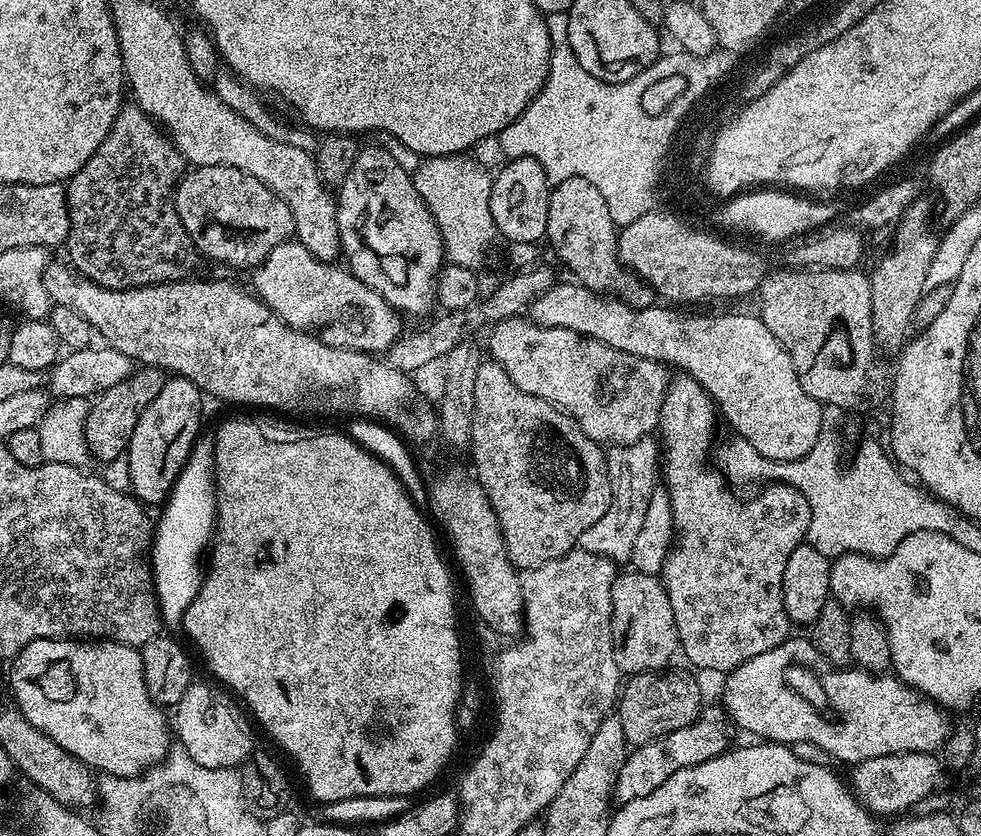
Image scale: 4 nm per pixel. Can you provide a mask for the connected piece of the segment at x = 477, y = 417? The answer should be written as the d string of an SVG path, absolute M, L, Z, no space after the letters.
M482 362L474 381L472 438L474 475L490 498L502 526L502 538L517 569L537 568L562 558L579 545L582 534L606 514L612 501L605 449L588 437L571 416L510 382L510 374L495 362Z

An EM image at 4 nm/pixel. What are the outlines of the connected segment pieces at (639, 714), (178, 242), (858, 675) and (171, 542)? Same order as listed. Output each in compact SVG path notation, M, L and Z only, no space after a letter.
M672 671L637 672L623 681L618 697L618 715L629 745L648 743L674 730L682 730L682 726L694 722L700 715L700 688L695 678Z
M135 104L121 107L110 134L65 187L71 220L66 249L76 271L106 289L152 287L187 279L196 266L198 253L175 204L175 187L185 171L184 156L156 121Z
M795 638L783 640L781 644L774 646L774 650L766 650L766 654L758 654L758 658L750 658L746 662L742 662L742 666L738 666L733 672L727 673L723 680L724 701L722 701L722 707L737 729L745 728L746 731L753 732L756 735L753 737L763 738L765 741L777 744L789 746L813 744L814 747L821 748L822 751L829 752L830 755L837 756L840 760L845 760L845 765L848 766L862 762L866 758L882 758L886 754L902 754L903 752L935 753L940 750L936 748L942 747L943 744L945 747L950 736L950 727L948 728L949 713L921 692L917 692L915 688L910 687L909 684L903 684L899 676L895 674L873 674L857 666L833 666L817 652L815 644L808 638L804 638L804 640L795 640Z
M201 431L197 436L172 492L162 505L160 520L155 521L152 538L152 580L160 603L160 619L165 625L179 629L184 615L194 602L202 583L202 557L209 547L216 527L216 433Z

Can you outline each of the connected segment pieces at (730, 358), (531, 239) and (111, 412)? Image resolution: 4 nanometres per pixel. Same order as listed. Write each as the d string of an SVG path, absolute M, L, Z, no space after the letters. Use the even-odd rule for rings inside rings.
M556 282L552 285L552 288L546 290L532 301L530 305L530 319L532 323L541 324L546 327L569 328L570 330L580 333L582 336L589 336L592 340L602 342L614 350L628 352L631 356L658 360L665 366L673 366L672 364L674 364L678 367L676 369L694 377L695 380L706 389L708 395L712 397L713 402L716 404L723 423L725 420L725 422L736 431L733 433L735 433L739 439L750 442L750 446L754 446L754 450L758 450L758 454L762 454L768 460L797 460L806 454L810 454L814 442L818 442L820 433L825 427L824 416L820 413L820 411L822 411L822 405L819 400L810 398L810 394L806 394L806 390L802 390L802 382L798 382L798 374L794 370L794 362L790 362L790 354L784 349L782 342L778 342L778 338L774 338L774 334L770 334L770 330L761 322L759 315L752 314L752 316L747 316L744 312L720 312L717 316L687 316L687 314L684 313L687 311L677 310L672 306L664 306L668 308L656 308L657 306L634 308L624 300L609 298L605 293L590 290L579 282L571 283L572 284L561 284L561 282Z
M529 156L508 160L492 179L490 192L490 214L497 233L510 244L535 245L547 235L549 224L550 181L536 159Z
M155 366L137 367L122 382L117 382L109 389L101 391L88 405L84 423L84 441L89 453L100 462L121 459L128 451L128 438L142 418L142 410L154 402L154 397L162 391L166 379L165 373ZM113 428L113 432L110 429Z

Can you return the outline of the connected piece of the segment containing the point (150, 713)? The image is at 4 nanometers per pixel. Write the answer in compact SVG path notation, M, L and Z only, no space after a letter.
M35 640L26 645L11 664L15 707L38 731L58 742L62 750L81 760L89 769L110 776L138 776L168 755L170 720L164 717L165 709L154 703L146 690L148 677L144 674L144 658L140 648L131 648L113 640Z

